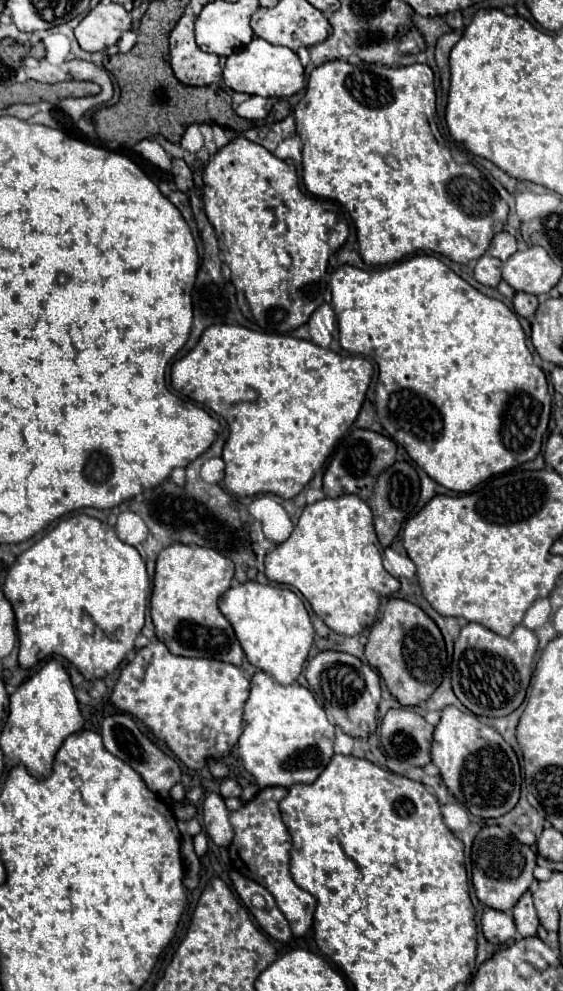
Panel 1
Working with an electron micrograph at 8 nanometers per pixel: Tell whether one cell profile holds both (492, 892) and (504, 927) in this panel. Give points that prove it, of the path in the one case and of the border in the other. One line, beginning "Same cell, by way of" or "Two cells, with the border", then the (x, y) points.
Two cells, with the border (485, 906), (491, 907), (492, 909), (497, 909), (498, 911), (511, 912)

